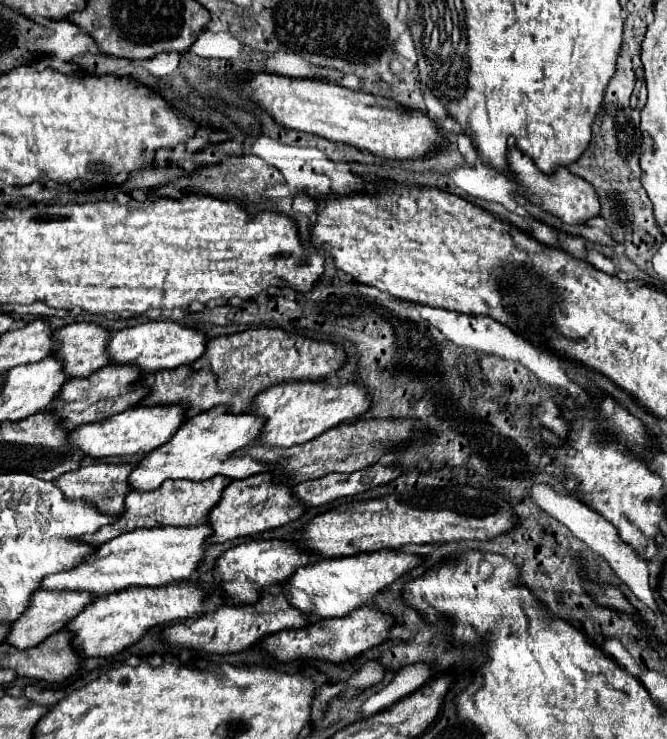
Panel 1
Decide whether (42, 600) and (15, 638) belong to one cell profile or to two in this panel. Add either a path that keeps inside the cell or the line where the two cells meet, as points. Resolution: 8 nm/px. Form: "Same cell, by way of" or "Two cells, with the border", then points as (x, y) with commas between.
Same cell, by way of (38, 610)

